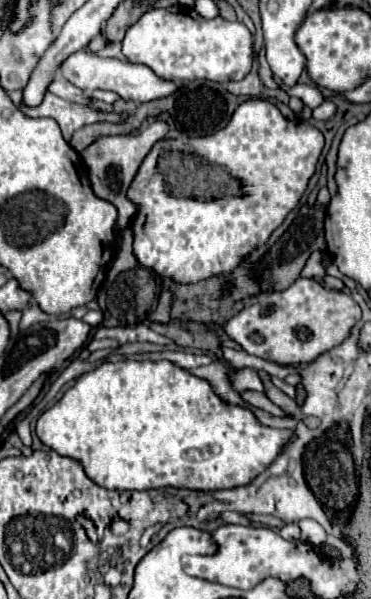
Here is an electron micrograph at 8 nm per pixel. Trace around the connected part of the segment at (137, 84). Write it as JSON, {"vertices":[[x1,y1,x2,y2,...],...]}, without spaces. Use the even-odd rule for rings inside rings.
{"vertices":[[77,52,73,56,69,56,63,66,61,72,65,74,65,78,75,84,77,88,85,90,85,92,93,92,97,88,103,90,113,90,117,92,123,100,135,100,135,102,153,102,153,100,161,100,169,94,173,94,175,90,179,90,179,84,175,80,165,80,159,78,149,66,145,64,131,64,131,62,121,62,115,58,101,58,97,54,91,52]]}

